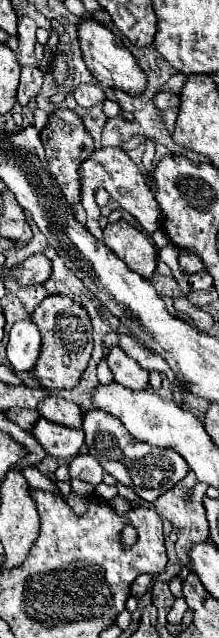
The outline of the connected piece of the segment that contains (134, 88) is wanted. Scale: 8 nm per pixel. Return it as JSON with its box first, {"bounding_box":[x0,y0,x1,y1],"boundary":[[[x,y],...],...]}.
{"bounding_box":[79,18,147,96],"boundary":[[[85,18],[79,24],[79,44],[81,44],[81,52],[83,52],[83,58],[85,58],[85,64],[87,64],[89,72],[99,80],[101,86],[123,90],[131,96],[141,96],[145,92],[145,88],[147,88],[145,72],[137,64],[137,60],[129,52],[129,48],[121,42],[121,38],[117,38],[103,24]]]}

